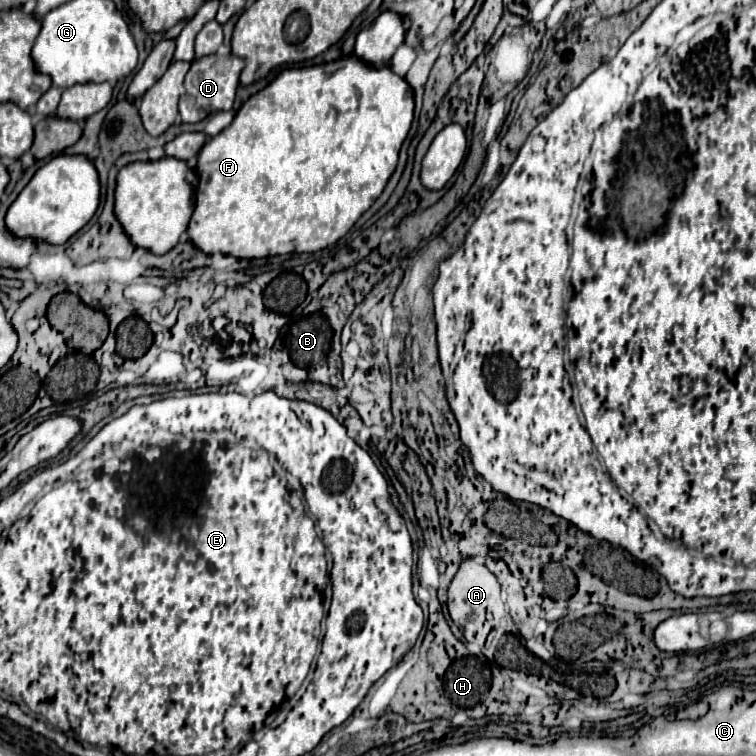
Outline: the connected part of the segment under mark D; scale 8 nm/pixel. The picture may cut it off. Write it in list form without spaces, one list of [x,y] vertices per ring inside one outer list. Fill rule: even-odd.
[[[211,54],[211,56],[203,56],[191,62],[191,70],[185,76],[185,94],[179,98],[179,114],[183,118],[183,122],[201,122],[203,118],[207,118],[211,112],[219,112],[219,110],[231,110],[233,100],[235,100],[235,92],[239,86],[239,74],[245,66],[245,60],[233,54],[227,56],[219,56],[219,54]]]

